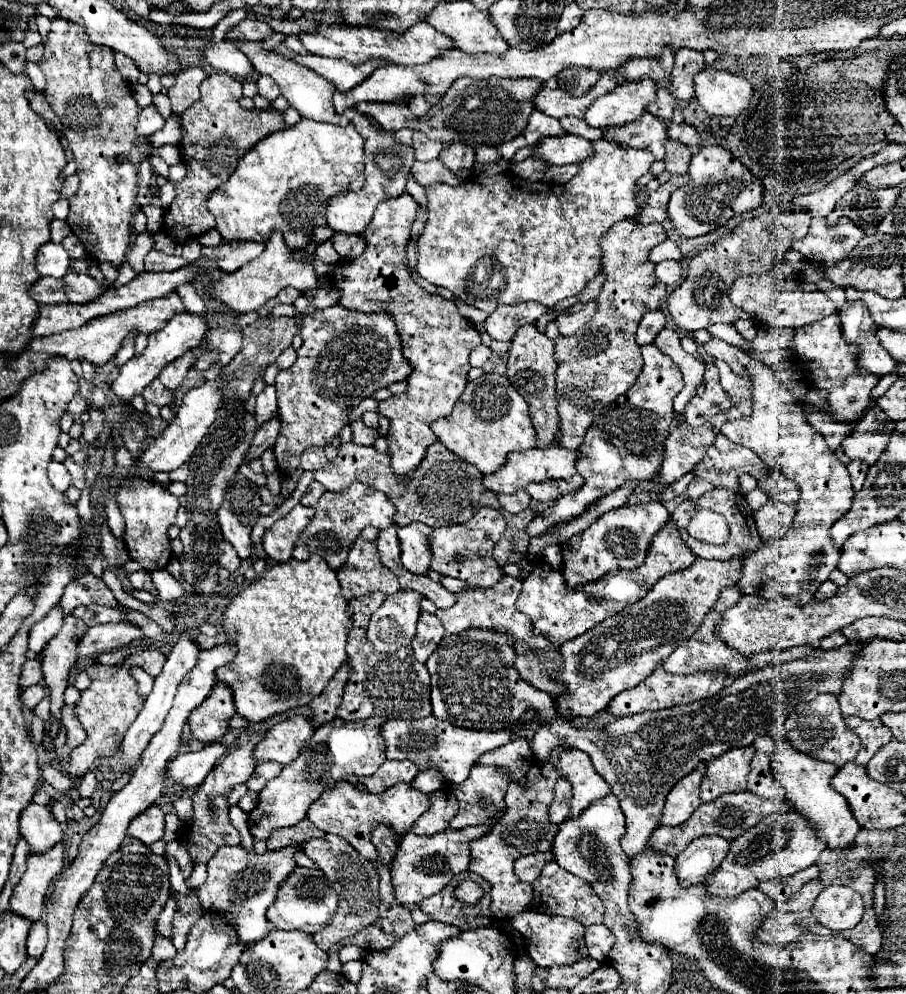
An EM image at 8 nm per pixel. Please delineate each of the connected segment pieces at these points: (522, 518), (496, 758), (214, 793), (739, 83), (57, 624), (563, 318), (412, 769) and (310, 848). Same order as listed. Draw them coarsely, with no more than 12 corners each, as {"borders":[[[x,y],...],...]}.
{"borders":[[[527,508],[507,514],[503,538],[493,548],[499,566],[515,564],[527,554]],[[519,736],[479,758],[479,764],[507,766],[513,780],[533,764],[529,740]],[[243,728],[193,794],[181,844],[195,864],[239,846],[227,794],[247,782],[265,730]],[[705,68],[695,98],[713,116],[749,108],[751,84],[731,72]],[[53,608],[29,634],[29,650],[39,654],[61,630],[63,614]],[[587,302],[577,314],[555,318],[561,336],[577,332],[595,314],[597,304]],[[385,760],[363,778],[367,792],[379,794],[419,774],[413,762]],[[335,834],[303,852],[339,906],[313,936],[329,950],[377,922],[379,874]]]}

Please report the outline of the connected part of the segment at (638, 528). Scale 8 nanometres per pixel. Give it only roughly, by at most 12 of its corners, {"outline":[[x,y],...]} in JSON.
{"outline":[[661,502],[605,512],[563,546],[569,586],[637,568]]}

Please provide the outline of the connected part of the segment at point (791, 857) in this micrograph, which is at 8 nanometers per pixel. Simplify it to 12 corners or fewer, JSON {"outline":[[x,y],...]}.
{"outline":[[795,810],[731,842],[703,886],[733,898],[793,876],[825,848]]}

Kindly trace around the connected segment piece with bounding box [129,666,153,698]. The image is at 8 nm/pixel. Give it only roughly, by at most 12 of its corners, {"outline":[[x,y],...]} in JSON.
{"outline":[[133,666],[131,676],[139,684],[139,696],[147,698],[153,690],[153,676]]}

